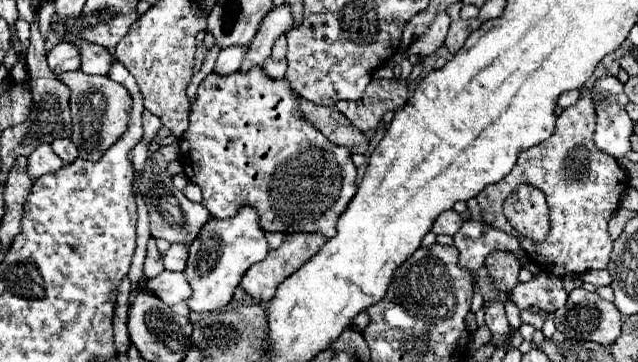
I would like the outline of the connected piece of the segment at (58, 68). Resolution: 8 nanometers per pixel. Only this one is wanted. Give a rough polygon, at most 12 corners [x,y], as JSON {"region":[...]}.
{"region":[[59,43],[47,55],[55,73],[77,71],[81,53],[77,45]]}

